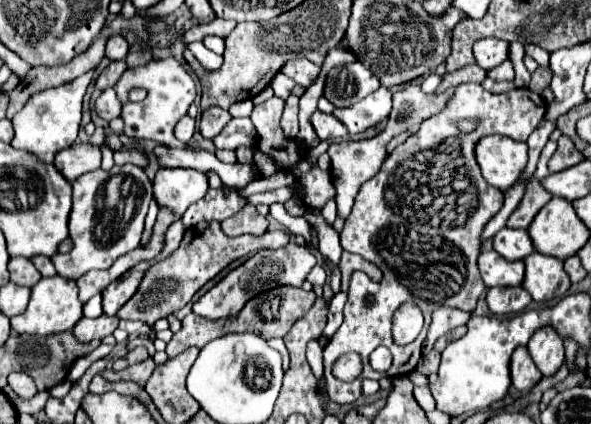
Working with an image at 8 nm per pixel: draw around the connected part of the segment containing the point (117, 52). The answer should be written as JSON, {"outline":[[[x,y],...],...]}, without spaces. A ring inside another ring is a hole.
{"outline":[[[111,36],[109,42],[107,42],[107,50],[105,50],[105,56],[109,60],[123,60],[129,52],[129,44],[123,36]]]}

